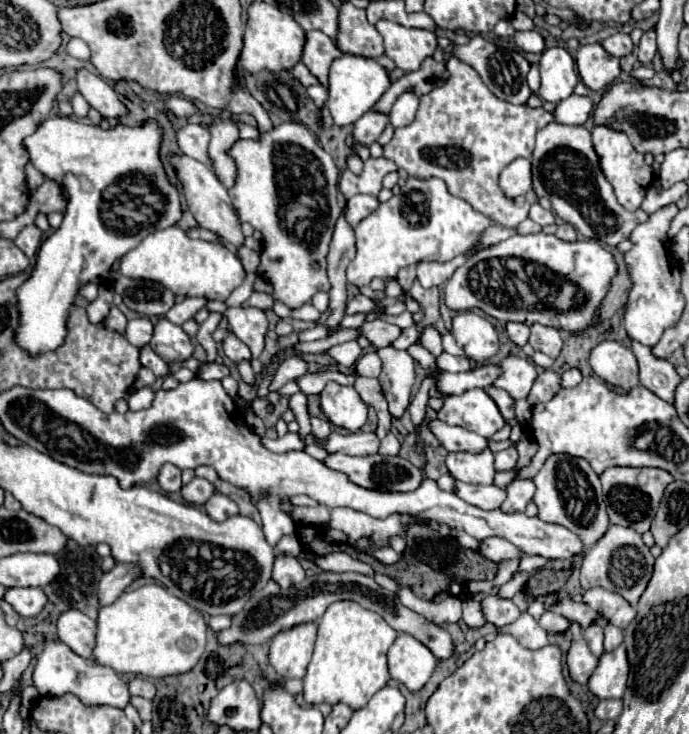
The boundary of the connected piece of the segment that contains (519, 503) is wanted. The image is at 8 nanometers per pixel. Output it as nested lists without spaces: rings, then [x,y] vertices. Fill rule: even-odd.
[[[513,480],[507,486],[507,500],[501,504],[503,512],[523,512],[535,492],[533,480]]]

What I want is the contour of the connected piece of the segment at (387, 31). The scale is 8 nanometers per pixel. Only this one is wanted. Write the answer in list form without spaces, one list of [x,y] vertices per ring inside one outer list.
[[[389,20],[377,22],[377,30],[385,40],[385,54],[403,72],[419,70],[421,62],[427,56],[433,56],[437,48],[437,36],[427,30],[405,28]]]

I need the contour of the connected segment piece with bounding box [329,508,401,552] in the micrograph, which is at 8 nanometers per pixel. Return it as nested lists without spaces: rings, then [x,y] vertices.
[[[333,508],[329,526],[343,530],[349,536],[349,544],[357,552],[363,552],[357,548],[359,538],[369,538],[379,548],[389,546],[389,538],[401,532],[401,516],[391,514],[387,518],[373,518],[351,508]]]

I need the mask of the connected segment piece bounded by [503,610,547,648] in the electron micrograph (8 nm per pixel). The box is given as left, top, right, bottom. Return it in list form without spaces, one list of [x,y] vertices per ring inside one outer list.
[[[525,610],[521,612],[519,620],[503,628],[507,634],[515,636],[521,646],[525,648],[543,648],[547,646],[547,632],[533,620],[533,616]]]

